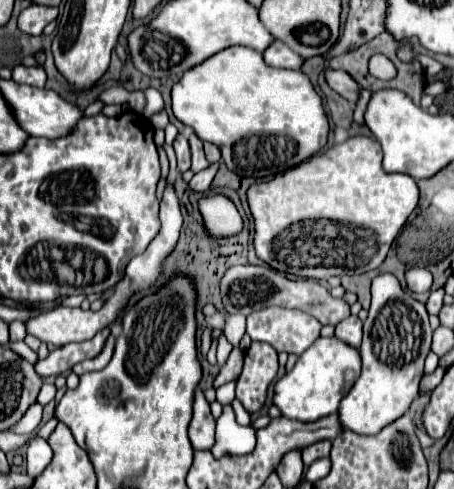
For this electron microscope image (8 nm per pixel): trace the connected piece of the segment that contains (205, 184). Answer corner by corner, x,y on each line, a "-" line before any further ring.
216,162
216,164
210,164
210,166
204,168
202,172
194,174
194,178
190,180
190,188
196,190
196,192
206,192
206,190
210,188
216,172
218,172
218,162

